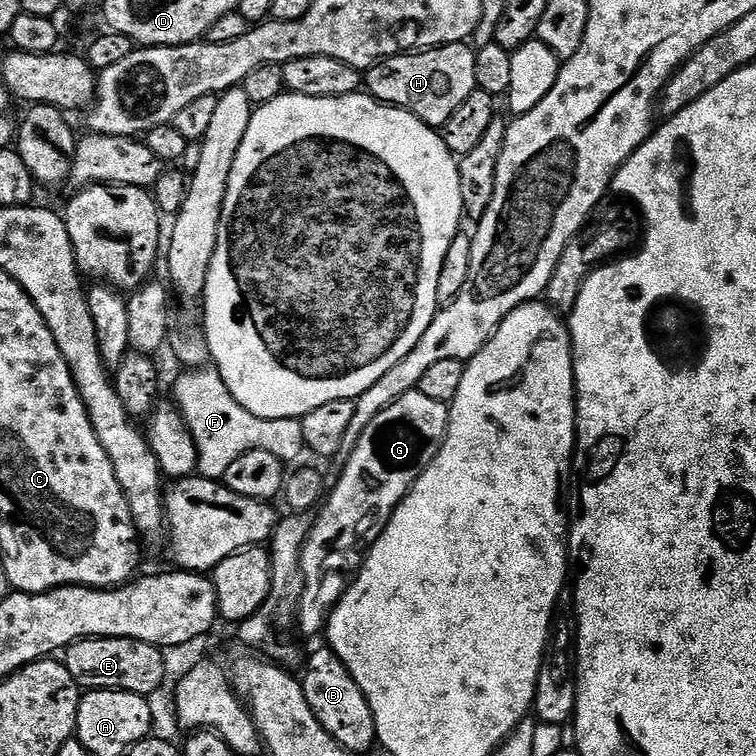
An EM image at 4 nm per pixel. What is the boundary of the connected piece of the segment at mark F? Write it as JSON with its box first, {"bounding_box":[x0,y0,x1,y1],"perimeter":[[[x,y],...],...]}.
{"bounding_box":[173,366,304,480],"perimeter":[[[214,366],[186,370],[174,384],[173,399],[183,414],[188,432],[194,438],[197,473],[208,480],[223,479],[235,458],[250,450],[264,450],[285,464],[303,453],[304,439],[299,419],[260,419],[250,414],[230,394],[225,380]]]}

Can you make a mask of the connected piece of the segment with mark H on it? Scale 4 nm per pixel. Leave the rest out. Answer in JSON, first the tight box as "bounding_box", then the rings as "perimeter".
{"bounding_box":[366,43,477,130],"perimeter":[[[467,43],[444,44],[441,48],[426,48],[389,56],[367,69],[366,92],[381,104],[406,110],[423,124],[440,130],[450,114],[454,114],[454,110],[458,110],[458,106],[462,106],[462,102],[466,102],[466,98],[477,91],[475,61],[476,53]]]}

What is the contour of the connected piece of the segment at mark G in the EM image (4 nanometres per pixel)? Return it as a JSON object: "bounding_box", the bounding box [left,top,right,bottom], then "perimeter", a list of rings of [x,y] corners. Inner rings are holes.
{"bounding_box":[296,390,449,636],"perimeter":[[[419,390],[407,392],[390,406],[386,406],[386,410],[382,410],[382,414],[378,414],[378,418],[374,418],[374,422],[370,422],[366,430],[362,430],[358,446],[354,446],[350,458],[343,461],[344,473],[341,474],[336,489],[327,493],[322,507],[315,513],[312,529],[300,555],[302,587],[298,597],[300,609],[296,612],[296,620],[306,635],[312,636],[315,632],[325,631],[332,609],[340,601],[360,567],[364,565],[365,553],[382,534],[394,510],[402,503],[405,494],[414,486],[417,478],[424,473],[426,466],[434,462],[448,429],[448,410],[449,405],[434,402]]]}

